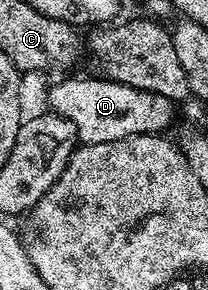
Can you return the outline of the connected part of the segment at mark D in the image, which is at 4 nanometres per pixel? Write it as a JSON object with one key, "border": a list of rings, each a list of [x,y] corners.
{"border":[[[64,76],[60,83],[57,86],[52,86],[48,90],[48,102],[53,111],[63,116],[66,120],[70,120],[75,128],[76,128],[76,136],[77,139],[83,145],[89,146],[90,144],[106,144],[110,140],[122,140],[123,138],[129,138],[130,136],[138,136],[139,134],[158,134],[163,135],[165,133],[164,130],[168,125],[172,122],[172,117],[175,116],[177,107],[173,104],[170,99],[166,96],[158,96],[157,94],[151,94],[150,92],[146,92],[145,90],[139,90],[138,88],[130,88],[126,84],[122,84],[121,82],[114,82],[110,78],[106,78],[103,76],[95,76],[96,78],[68,78],[72,76]]]}

